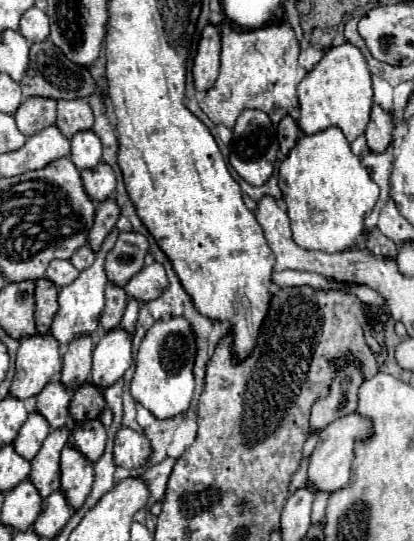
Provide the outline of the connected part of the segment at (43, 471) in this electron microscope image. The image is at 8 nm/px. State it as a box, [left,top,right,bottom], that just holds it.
[28,426,70,498]

